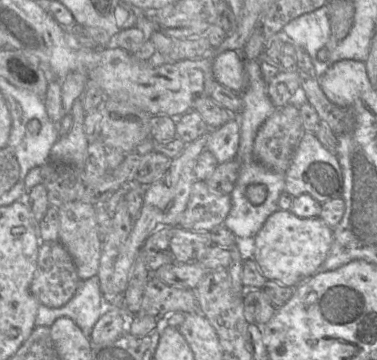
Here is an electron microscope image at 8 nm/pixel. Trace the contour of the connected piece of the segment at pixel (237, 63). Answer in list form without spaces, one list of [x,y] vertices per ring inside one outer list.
[[[228,50],[217,55],[213,61],[213,75],[218,83],[241,94],[248,77],[240,51]]]

